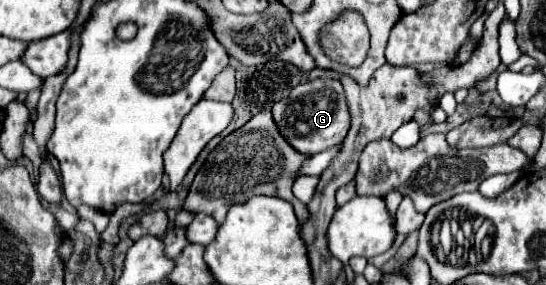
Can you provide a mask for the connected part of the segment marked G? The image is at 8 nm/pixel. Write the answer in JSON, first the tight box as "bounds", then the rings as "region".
{"bounds":[271,79,351,157],"region":[[[315,79],[299,83],[285,99],[279,99],[271,111],[273,121],[285,141],[295,151],[307,157],[339,145],[343,141],[343,135],[347,135],[347,127],[351,125],[347,105],[343,103],[343,87],[339,87],[339,79]]]}

